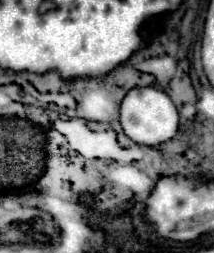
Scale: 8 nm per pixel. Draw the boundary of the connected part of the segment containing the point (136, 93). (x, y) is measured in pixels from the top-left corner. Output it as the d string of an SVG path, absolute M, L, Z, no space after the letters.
M134 87L126 93L126 97L120 103L120 123L124 133L140 143L140 145L148 145L148 147L156 147L168 139L172 139L178 131L178 111L172 103L172 99L156 89L156 87Z

